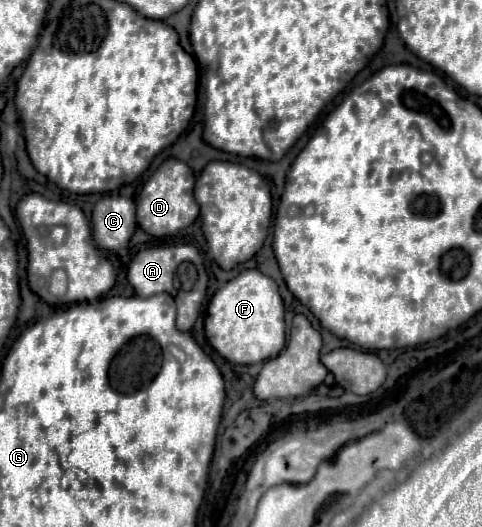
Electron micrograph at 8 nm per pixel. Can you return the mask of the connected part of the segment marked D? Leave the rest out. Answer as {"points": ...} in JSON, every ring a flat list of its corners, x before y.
{"points":[[167,159,151,175,151,179,145,183,143,191,137,197,137,223,139,223,139,227,153,237,177,235,181,229,189,227,199,215,199,207,193,197,193,185,195,185,195,175,191,173,189,165,179,159]]}

